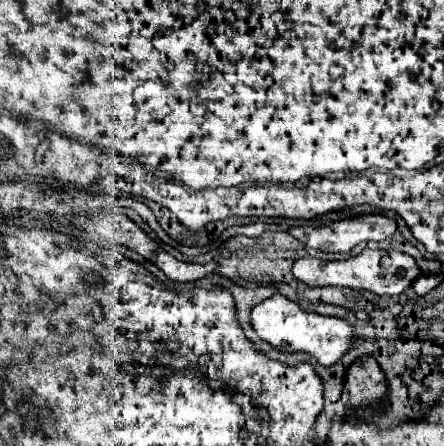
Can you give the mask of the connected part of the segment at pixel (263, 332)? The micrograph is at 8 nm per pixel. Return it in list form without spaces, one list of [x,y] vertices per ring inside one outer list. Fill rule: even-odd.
[[[273,295],[271,299],[265,299],[263,303],[255,305],[251,311],[251,327],[259,335],[259,339],[269,343],[271,347],[277,347],[287,353],[307,353],[325,367],[335,365],[345,355],[351,341],[365,339],[361,335],[355,335],[349,321],[329,315],[307,313],[295,301],[283,295]]]

